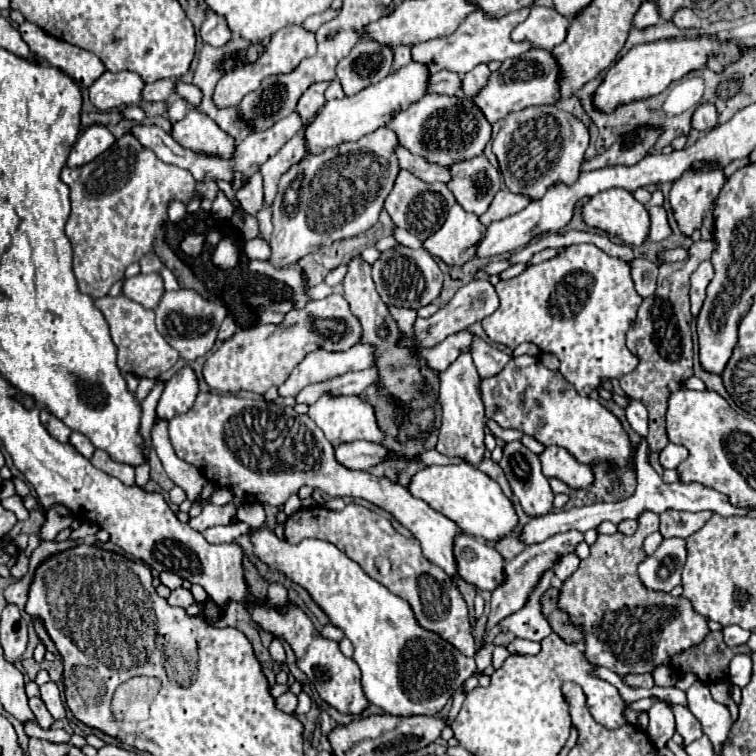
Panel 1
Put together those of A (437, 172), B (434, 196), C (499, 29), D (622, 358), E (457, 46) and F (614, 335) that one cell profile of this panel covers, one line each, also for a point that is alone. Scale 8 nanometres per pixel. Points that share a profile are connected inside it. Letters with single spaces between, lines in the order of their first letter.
A
B
C E
D F

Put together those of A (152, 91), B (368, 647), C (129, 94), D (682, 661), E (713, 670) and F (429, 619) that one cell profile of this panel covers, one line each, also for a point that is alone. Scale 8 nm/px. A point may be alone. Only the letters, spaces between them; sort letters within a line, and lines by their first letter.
A
B
C
D E
F

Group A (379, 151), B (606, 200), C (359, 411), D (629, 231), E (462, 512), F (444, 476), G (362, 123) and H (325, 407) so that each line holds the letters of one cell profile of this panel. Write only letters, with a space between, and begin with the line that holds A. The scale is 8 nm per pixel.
A
B D
C H
E F
G

